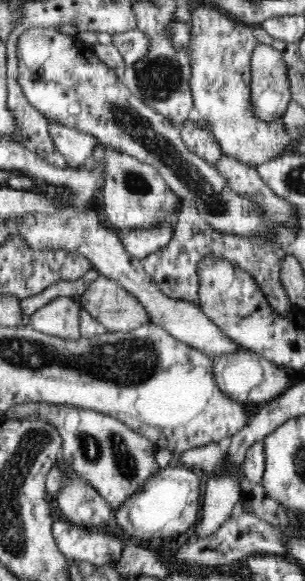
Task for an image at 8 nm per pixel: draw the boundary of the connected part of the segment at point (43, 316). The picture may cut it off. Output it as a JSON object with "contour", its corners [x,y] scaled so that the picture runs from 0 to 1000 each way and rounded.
{"contour":[[[187,511],[115,535],[102,565],[180,580],[252,583],[262,577],[262,525],[233,511]]]}

